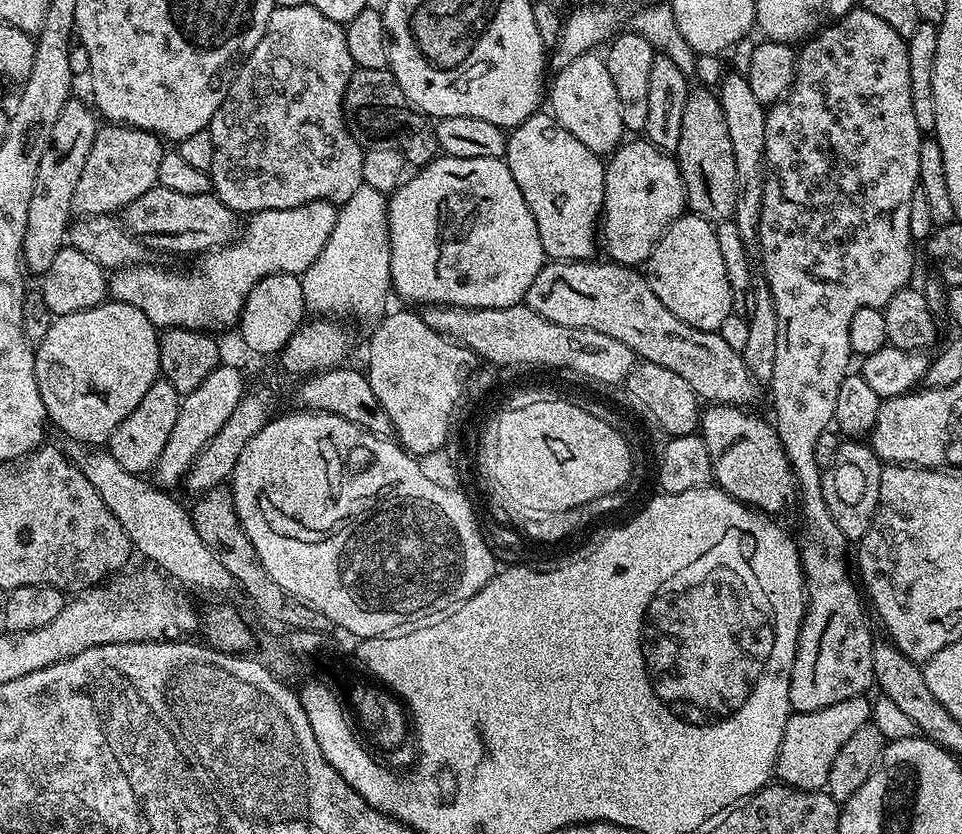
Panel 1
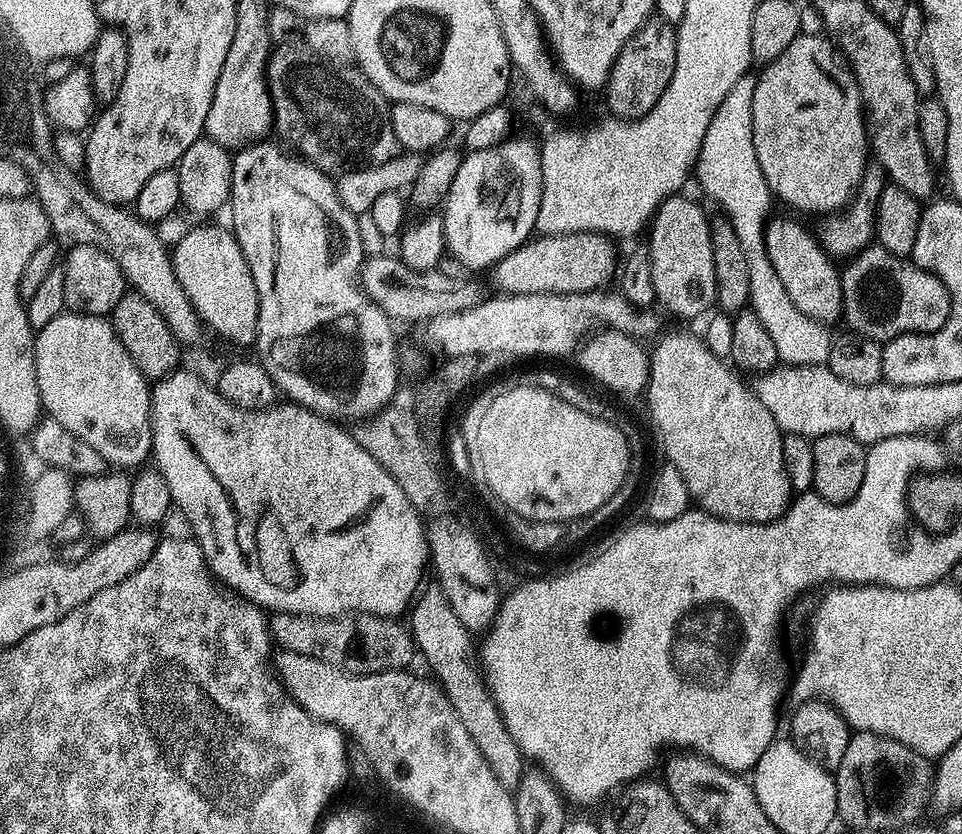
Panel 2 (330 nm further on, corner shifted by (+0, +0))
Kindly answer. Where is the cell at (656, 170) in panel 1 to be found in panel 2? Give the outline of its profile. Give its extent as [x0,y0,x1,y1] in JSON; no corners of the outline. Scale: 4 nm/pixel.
[490,232,618,294]

